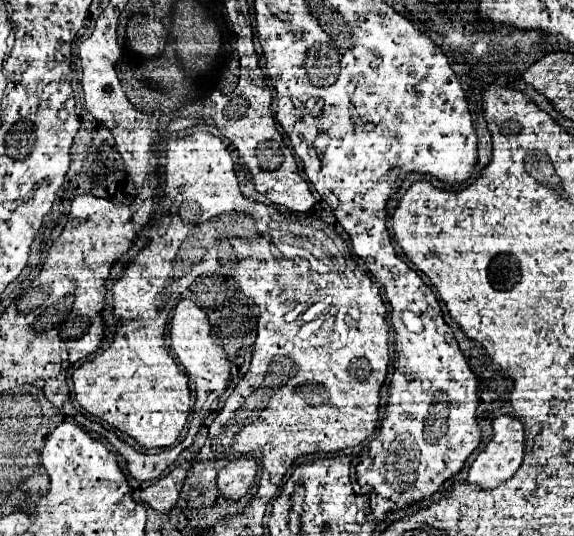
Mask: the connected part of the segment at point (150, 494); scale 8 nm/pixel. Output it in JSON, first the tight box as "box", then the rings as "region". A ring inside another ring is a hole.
{"box":[141,465,189,514],"region":[[[186,465],[175,467],[165,478],[159,478],[155,484],[149,484],[141,490],[141,500],[153,510],[167,514],[177,506],[179,492],[187,478],[189,468]]]}

